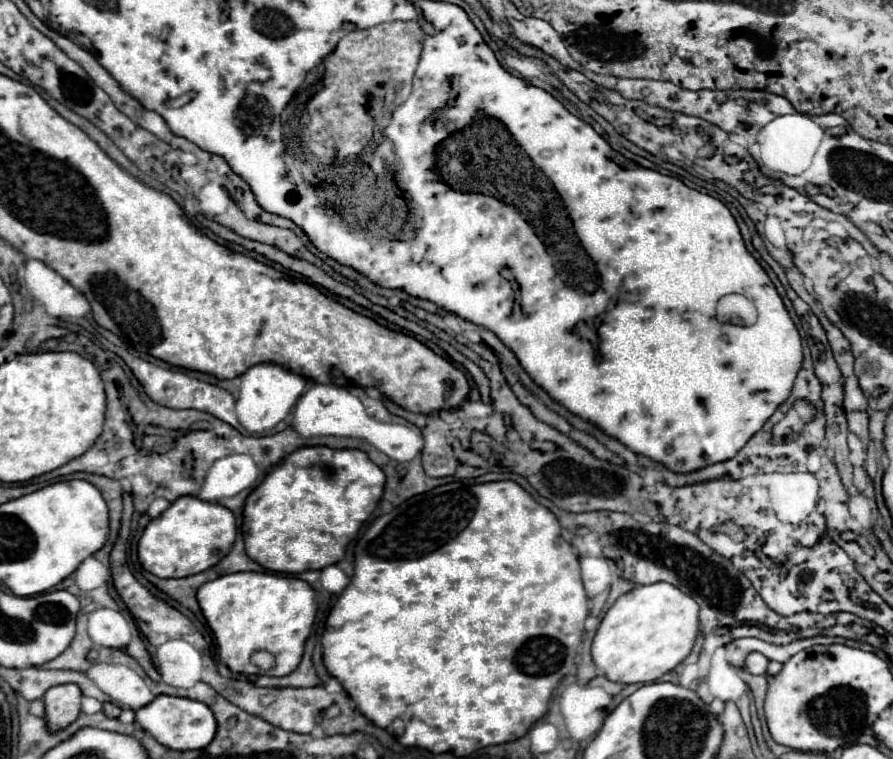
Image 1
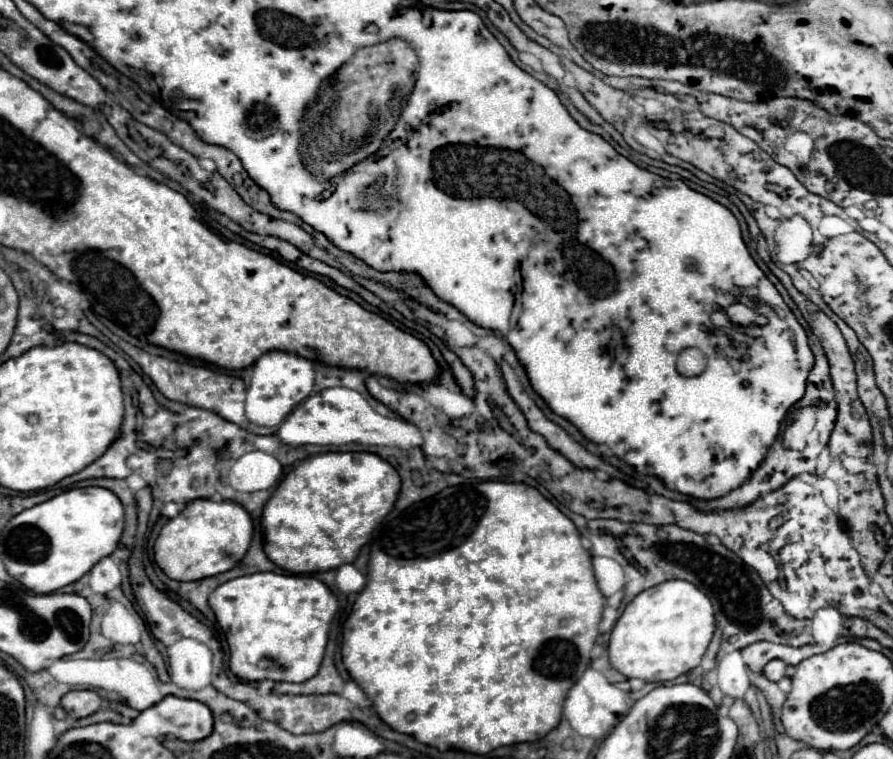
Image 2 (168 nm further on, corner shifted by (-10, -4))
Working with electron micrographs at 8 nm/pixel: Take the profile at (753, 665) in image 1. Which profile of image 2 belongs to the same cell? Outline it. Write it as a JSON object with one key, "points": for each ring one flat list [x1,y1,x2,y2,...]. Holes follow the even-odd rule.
{"points":[[771,660,771,662,767,662,767,664,765,664,763,674,765,674,769,680,779,682,779,680,785,676,785,668,787,668,787,664,785,664,785,662,781,662,781,660]]}

